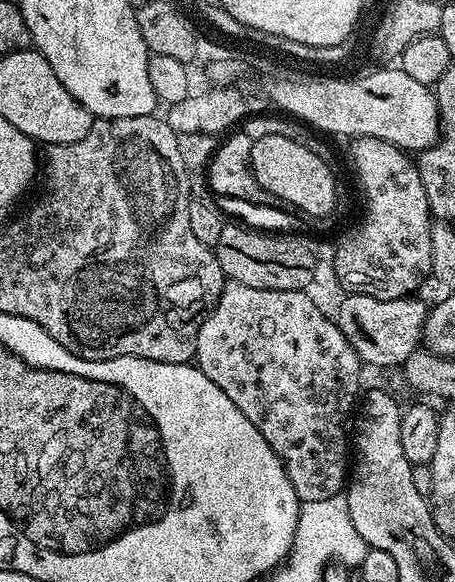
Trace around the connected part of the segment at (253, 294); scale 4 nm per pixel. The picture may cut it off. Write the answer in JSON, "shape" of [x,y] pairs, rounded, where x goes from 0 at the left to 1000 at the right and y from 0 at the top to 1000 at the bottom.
{"shape":[[[499,481],[492,490],[492,495],[481,502],[481,517],[475,522],[470,517],[468,527],[457,534],[437,564],[437,572],[429,582],[426,624],[446,637],[451,649],[459,649],[459,656],[468,656],[468,663],[477,663],[477,670],[495,670],[495,677],[510,687],[512,698],[521,698],[521,704],[530,704],[530,711],[538,711],[538,718],[547,718],[547,725],[556,725],[556,732],[565,732],[565,739],[574,739],[574,753],[582,753],[582,759],[591,759],[591,766],[626,801],[626,808],[635,814],[635,828],[644,828],[644,842],[666,866],[714,863],[714,856],[747,851],[767,825],[767,735],[763,742],[763,720],[769,718],[771,706],[776,706],[776,715],[785,701],[785,689],[793,680],[789,644],[802,637],[800,627],[776,601],[776,595],[767,595],[767,581],[758,581],[758,574],[749,574],[743,555],[730,545],[725,550],[675,510],[673,500],[574,498],[565,491],[538,491],[519,481]]]}

